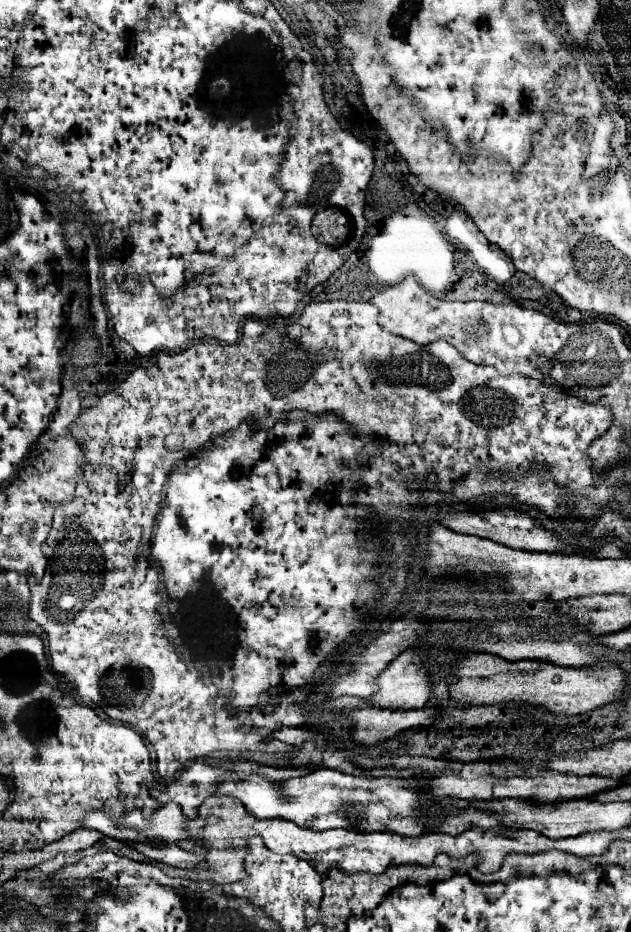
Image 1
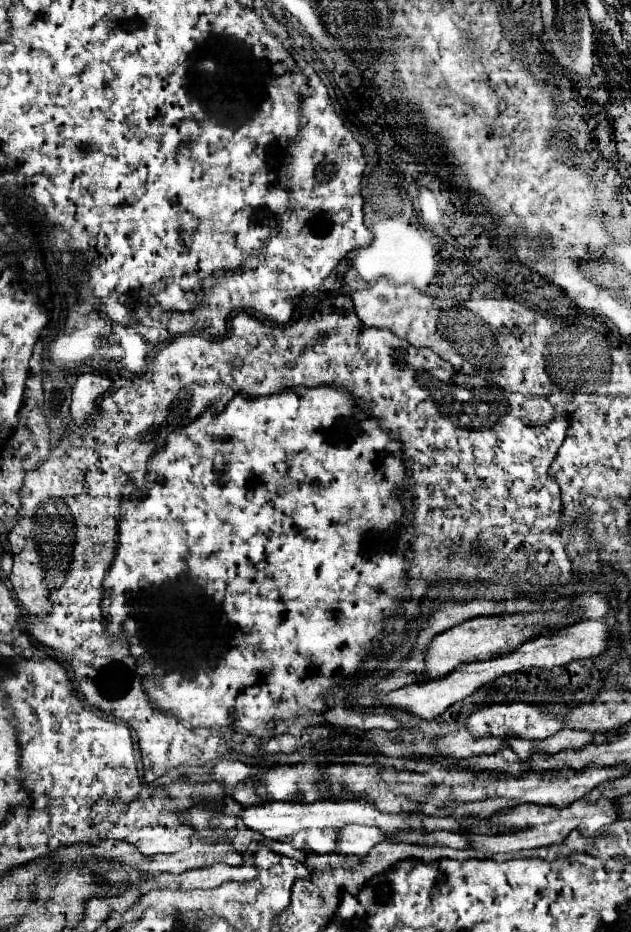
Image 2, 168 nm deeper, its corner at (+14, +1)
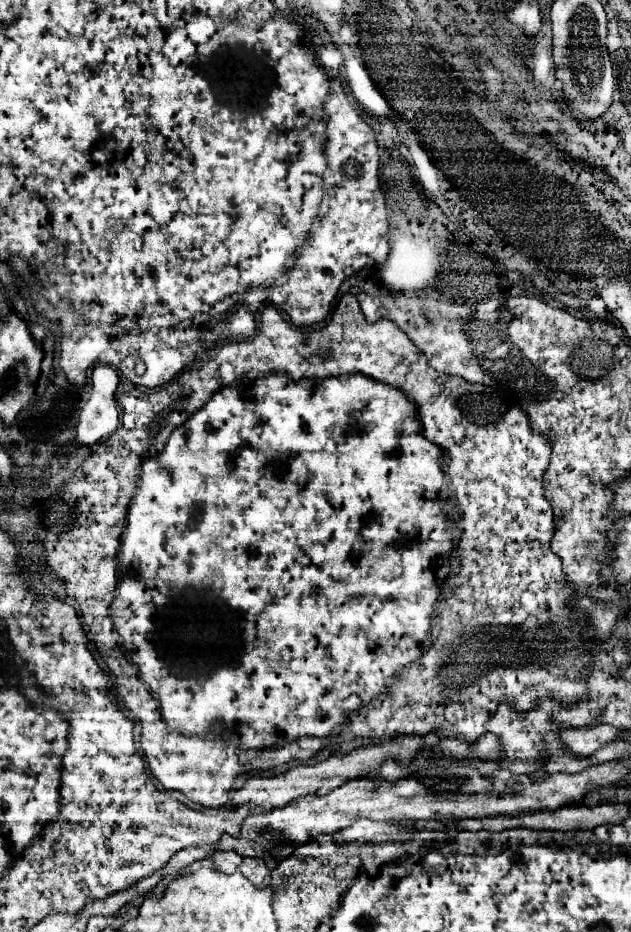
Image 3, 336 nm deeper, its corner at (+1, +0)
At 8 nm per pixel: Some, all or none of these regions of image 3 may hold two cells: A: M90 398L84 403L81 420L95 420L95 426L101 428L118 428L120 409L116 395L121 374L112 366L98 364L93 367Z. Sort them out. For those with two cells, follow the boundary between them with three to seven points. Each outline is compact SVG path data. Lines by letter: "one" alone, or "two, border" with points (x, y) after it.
A: one

